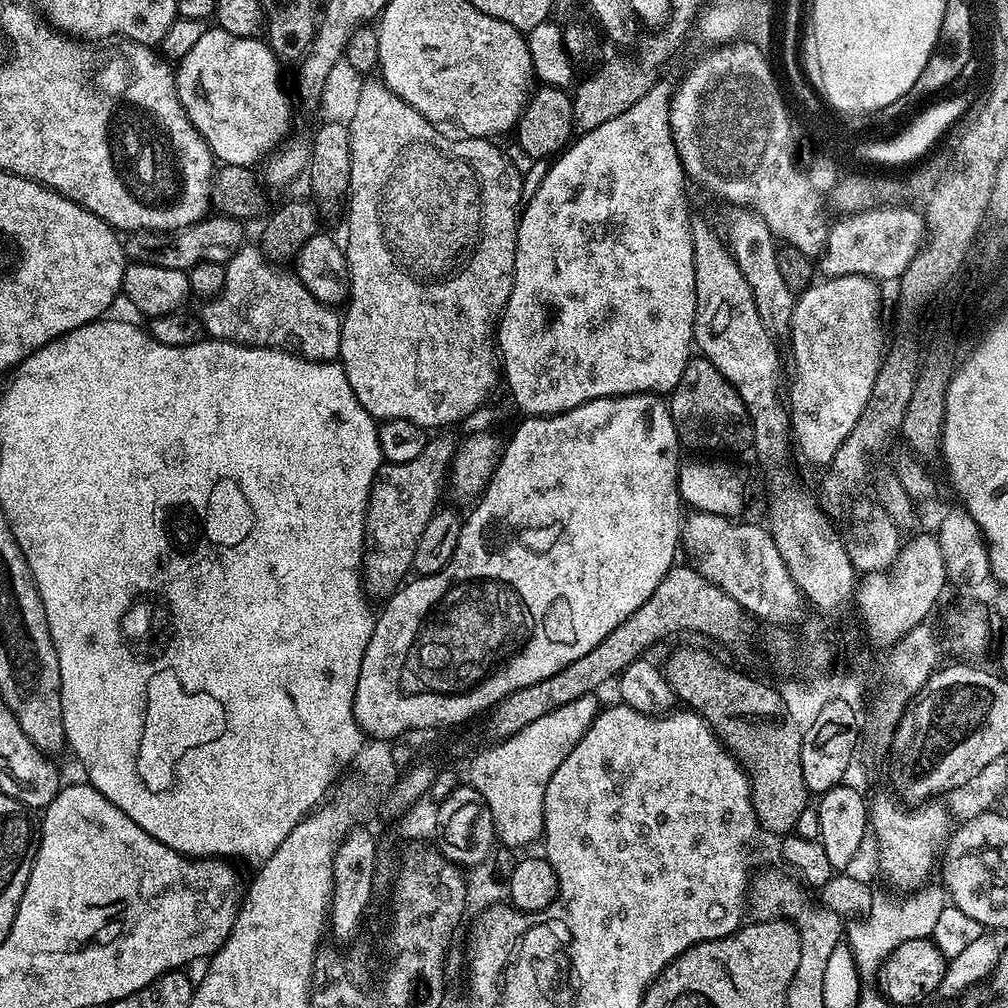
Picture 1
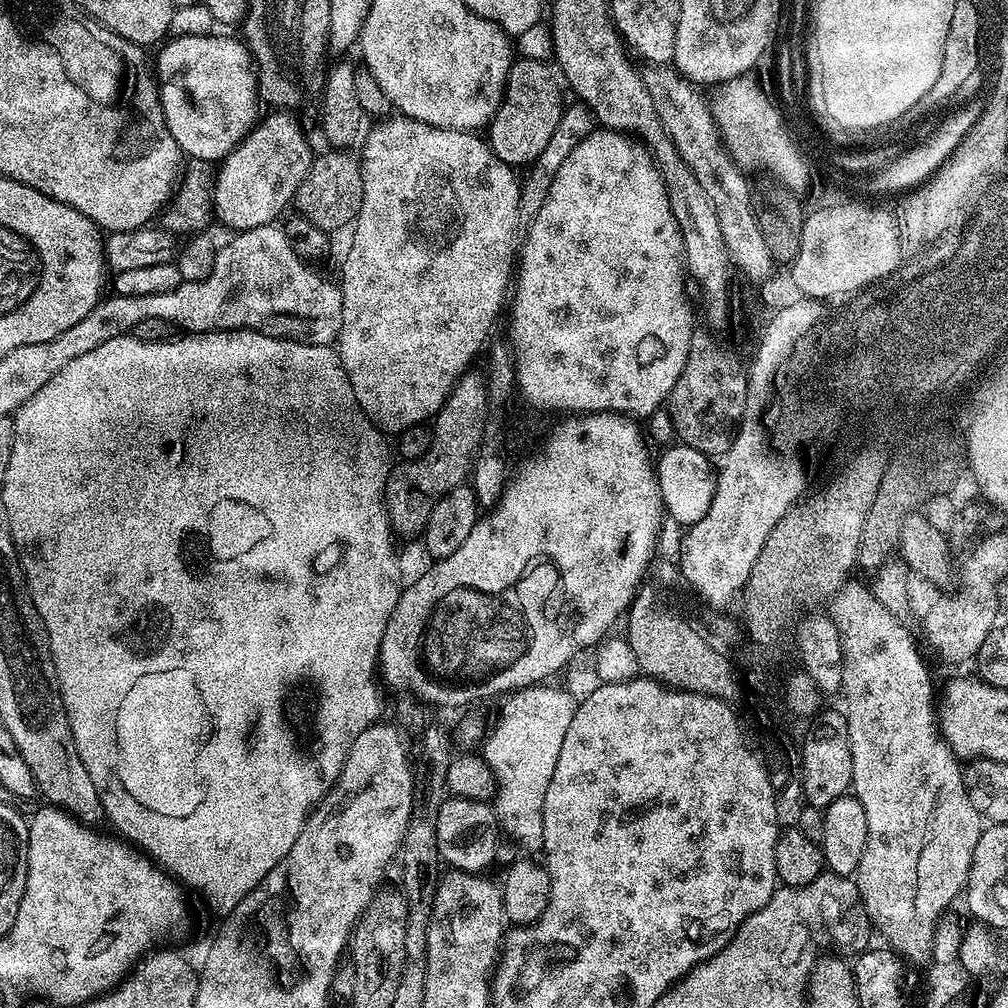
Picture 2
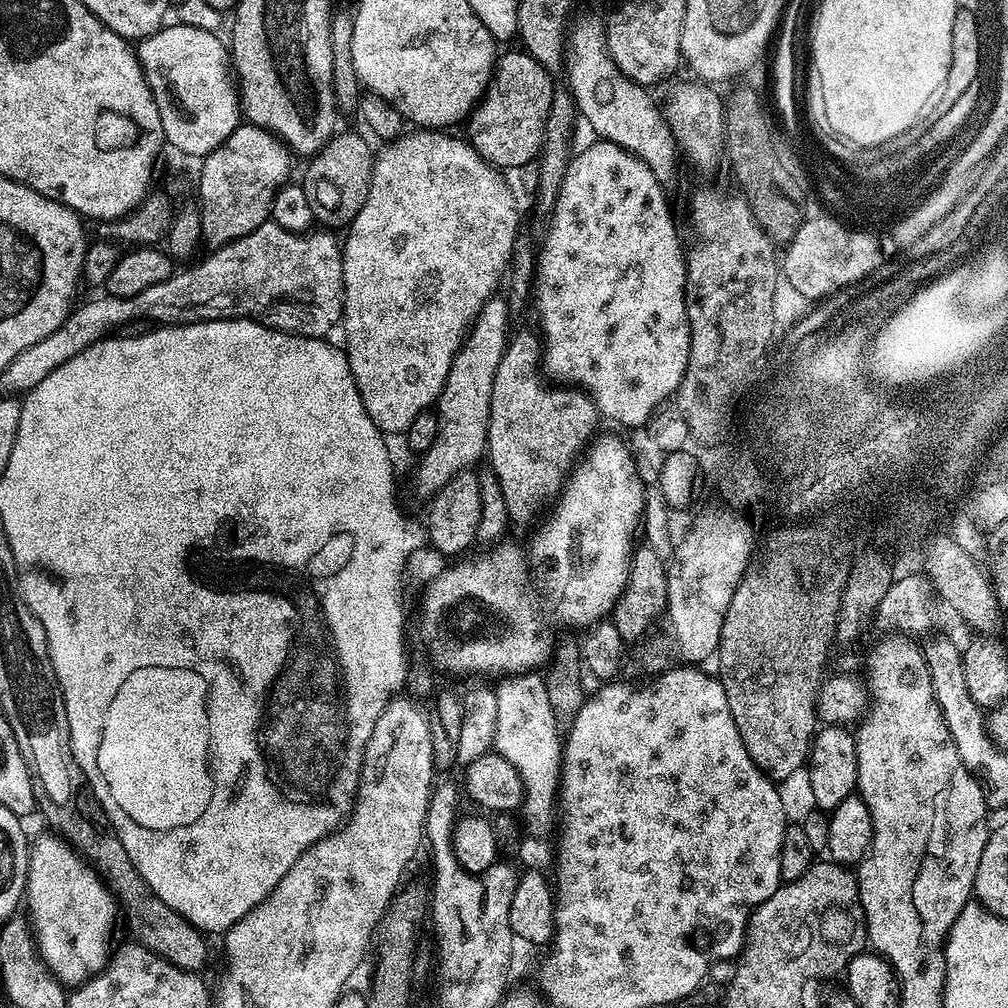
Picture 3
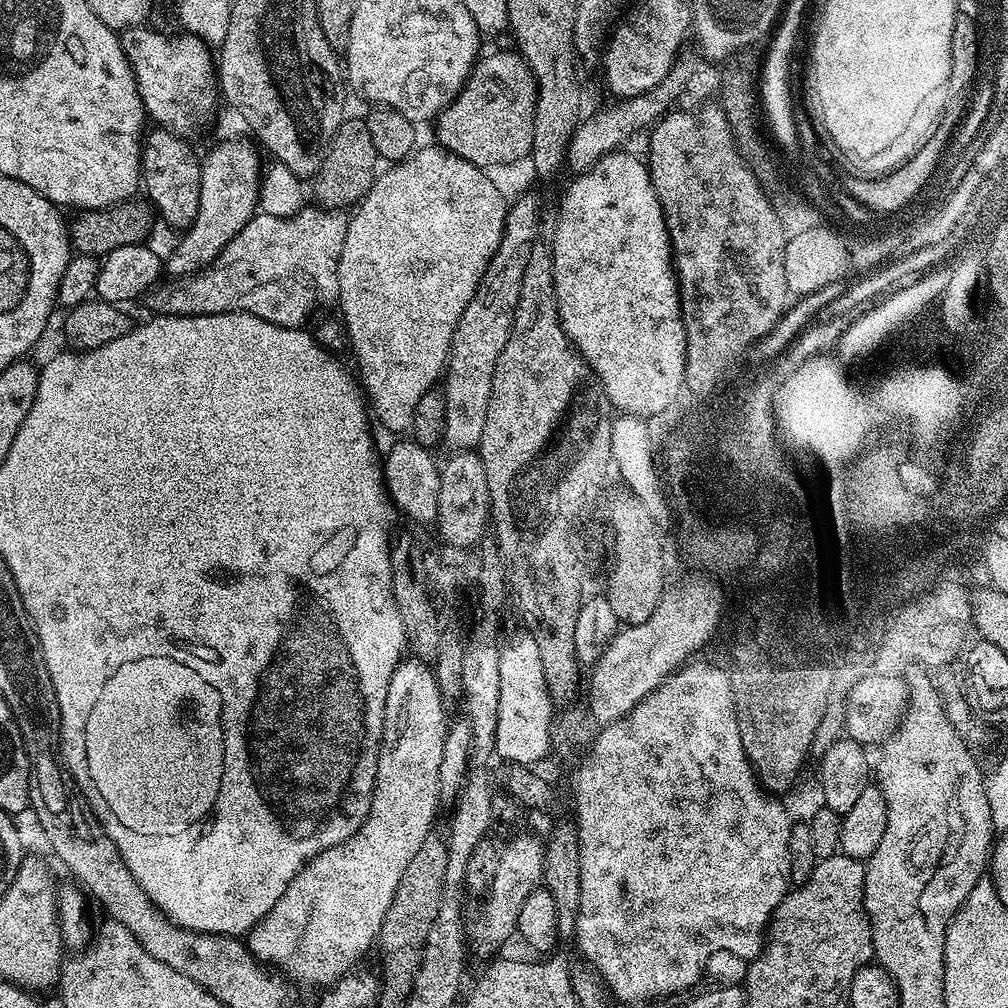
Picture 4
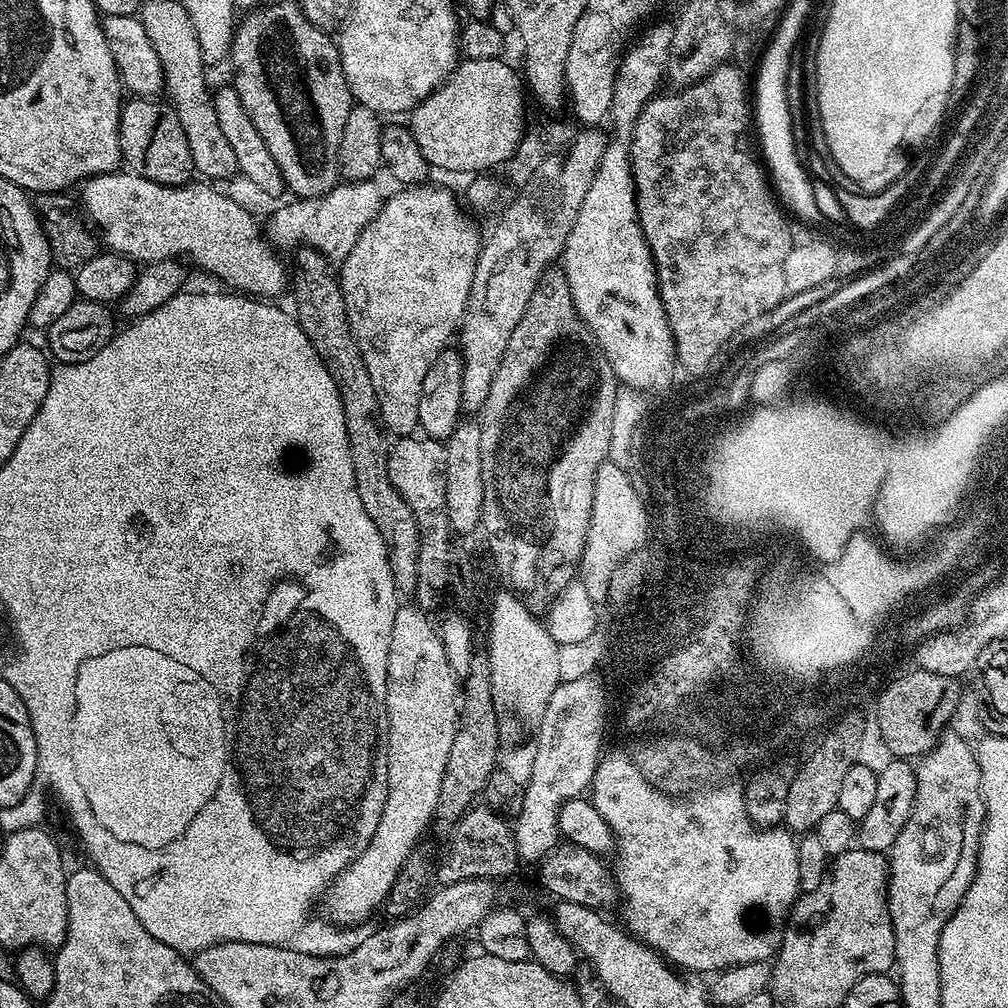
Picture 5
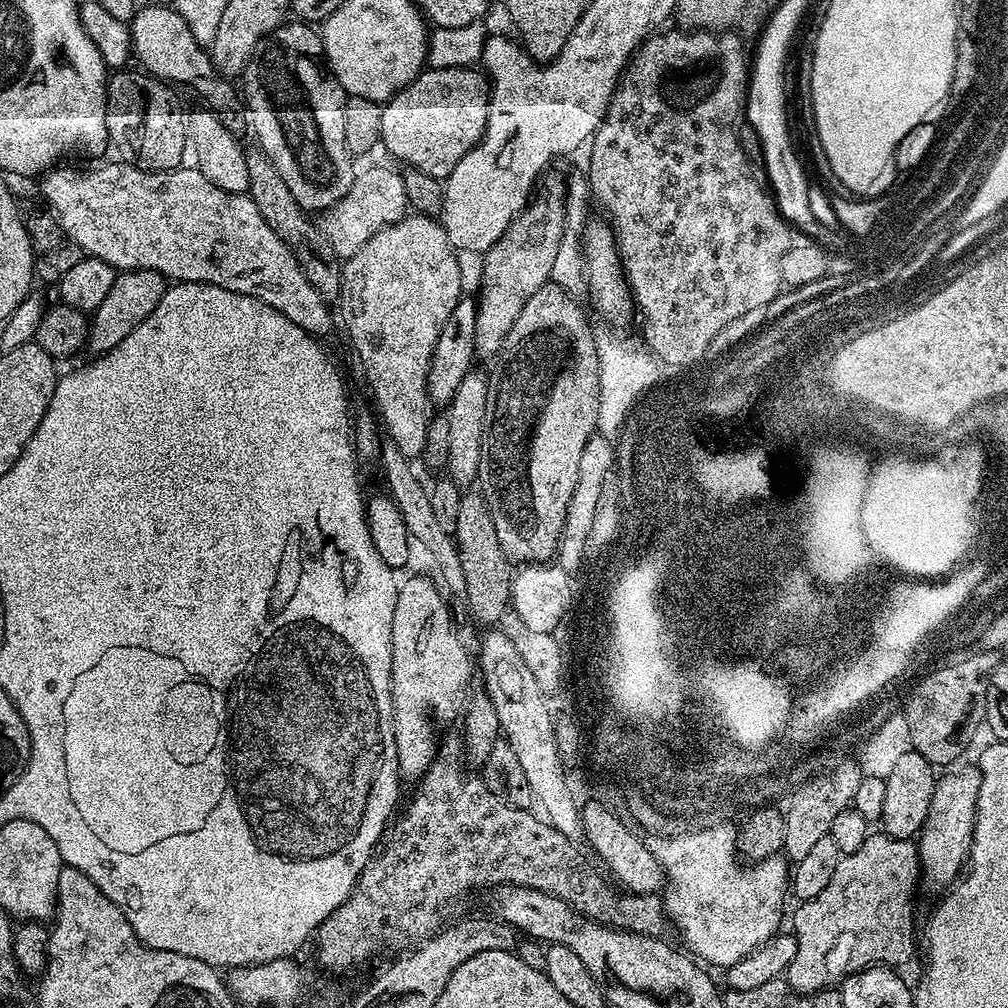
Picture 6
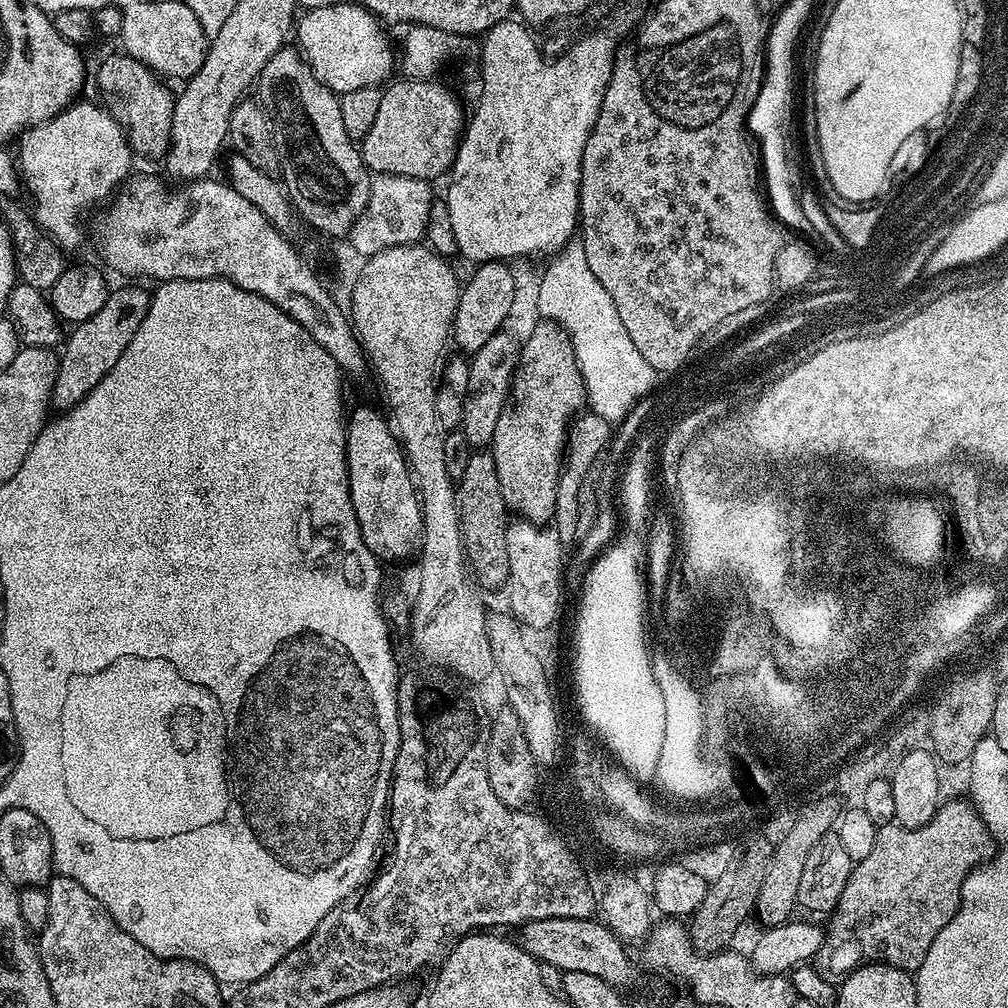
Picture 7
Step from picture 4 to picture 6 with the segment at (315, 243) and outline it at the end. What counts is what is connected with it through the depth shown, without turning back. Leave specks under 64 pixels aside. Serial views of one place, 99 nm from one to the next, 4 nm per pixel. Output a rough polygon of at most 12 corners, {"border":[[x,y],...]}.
{"border":[[357,171],[318,223],[349,260],[374,234],[403,220],[403,175]]}

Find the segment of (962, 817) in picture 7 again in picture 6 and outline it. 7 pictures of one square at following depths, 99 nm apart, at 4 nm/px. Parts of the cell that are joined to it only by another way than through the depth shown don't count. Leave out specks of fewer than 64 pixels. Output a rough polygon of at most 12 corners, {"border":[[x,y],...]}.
{"border":[[869,834],[792,916],[793,993],[916,952],[912,840]]}

